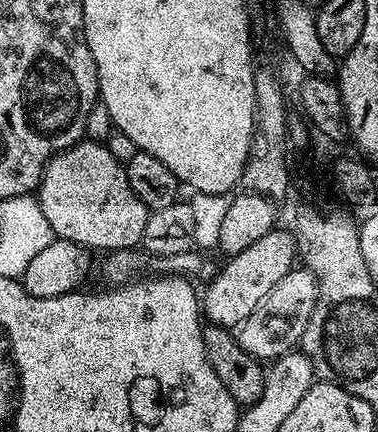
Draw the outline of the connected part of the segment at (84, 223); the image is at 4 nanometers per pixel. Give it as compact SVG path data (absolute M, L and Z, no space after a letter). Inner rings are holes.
M80 140L76 146L62 150L47 161L43 169L43 178L39 182L37 197L41 204L41 212L45 212L45 220L53 228L56 238L64 238L75 242L78 246L86 246L88 251L103 250L134 250L141 243L149 211L147 205L141 201L129 188L127 171L124 163L113 156L102 142Z

